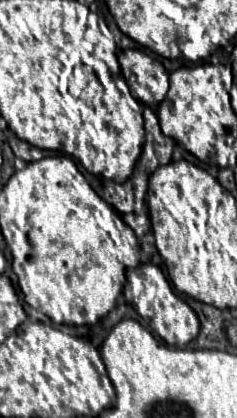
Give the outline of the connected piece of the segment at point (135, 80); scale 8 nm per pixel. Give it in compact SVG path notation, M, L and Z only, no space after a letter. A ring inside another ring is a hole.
M136 48L120 51L118 62L132 96L146 106L158 106L169 89L169 73L165 67Z

